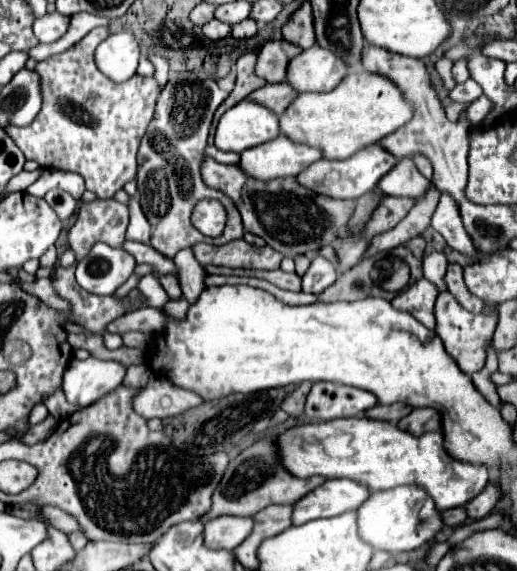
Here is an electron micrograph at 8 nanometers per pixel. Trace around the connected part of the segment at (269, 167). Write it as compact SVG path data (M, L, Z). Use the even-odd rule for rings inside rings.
M286 135L258 145L254 149L242 151L240 167L258 179L276 179L290 177L304 171L314 161L322 159L322 151L310 145L296 143Z

